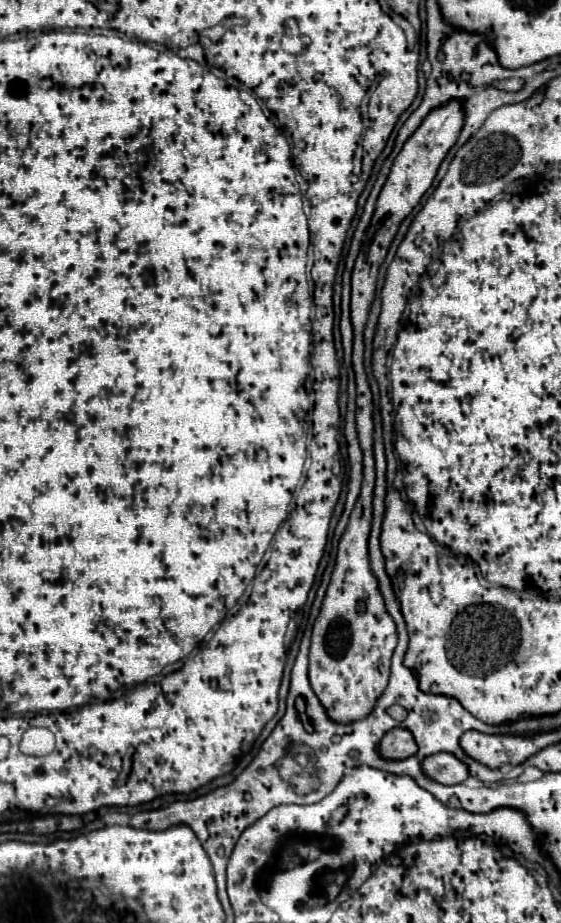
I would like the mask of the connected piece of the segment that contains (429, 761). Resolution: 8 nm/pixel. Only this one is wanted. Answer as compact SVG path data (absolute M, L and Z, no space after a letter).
M439 752L425 758L423 772L439 784L461 784L469 778L467 764L449 752Z

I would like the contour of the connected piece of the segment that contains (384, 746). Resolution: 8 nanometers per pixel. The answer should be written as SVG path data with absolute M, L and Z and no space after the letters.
M391 728L383 740L381 740L381 748L379 748L383 758L391 758L391 760L403 760L409 758L417 752L417 744L413 734L407 728Z

